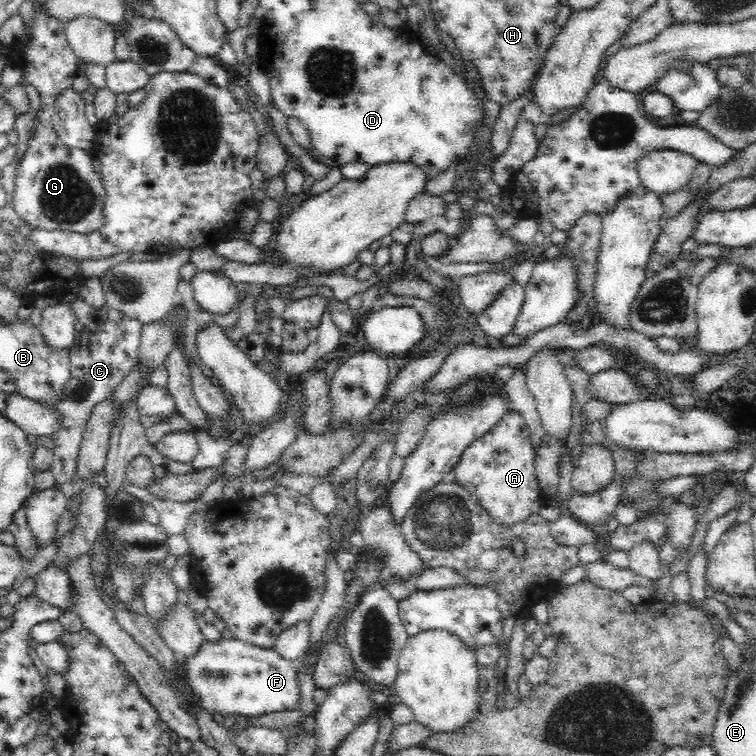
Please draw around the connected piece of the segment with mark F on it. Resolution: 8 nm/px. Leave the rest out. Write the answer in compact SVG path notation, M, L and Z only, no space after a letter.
M221 638L218 642L204 641L198 652L184 662L187 671L187 681L193 688L199 706L212 712L214 716L238 714L244 717L260 716L280 710L297 709L300 704L300 687L297 668L292 661L284 660L274 649L260 648L238 639Z

